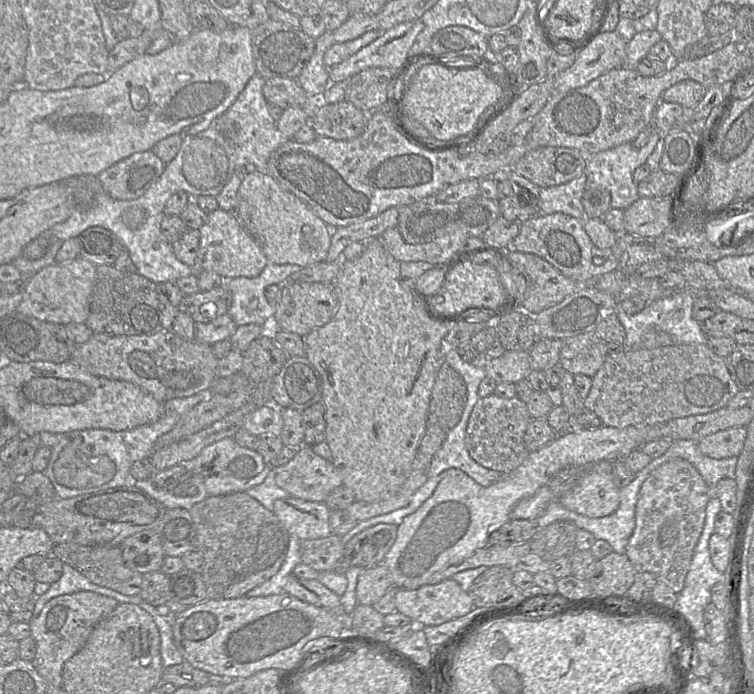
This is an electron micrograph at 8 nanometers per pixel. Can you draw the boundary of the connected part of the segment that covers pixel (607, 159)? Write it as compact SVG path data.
M653 117L653 125L650 127L652 128L652 130L649 141L644 147L640 149L634 147L632 143L624 143L612 149L608 149L598 153L583 154L583 159L585 160L586 163L586 167L584 170L584 173L586 175L585 190L606 189L607 191L609 191L611 195L611 202L610 202L611 208L625 210L628 207L630 207L635 201L637 201L640 198L640 196L638 194L637 184L633 182L632 178L633 173L636 170L636 168L646 163L648 157L654 151L658 141L661 138L664 138L663 133L661 133L654 127L654 117Z

